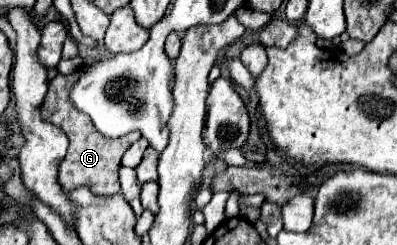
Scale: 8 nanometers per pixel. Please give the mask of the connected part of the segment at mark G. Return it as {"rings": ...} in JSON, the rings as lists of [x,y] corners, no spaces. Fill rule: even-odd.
{"rings":[[[76,69],[74,73],[70,75],[62,75],[58,73],[52,81],[50,81],[50,87],[48,87],[48,93],[44,97],[44,103],[40,107],[40,113],[42,113],[42,119],[46,119],[48,123],[60,127],[66,137],[70,139],[70,145],[68,145],[68,153],[64,157],[64,161],[60,163],[58,167],[58,183],[62,185],[62,189],[76,189],[76,187],[88,187],[92,189],[92,193],[96,195],[112,195],[112,193],[118,193],[120,191],[120,183],[118,183],[118,169],[120,169],[120,159],[124,155],[124,151],[134,143],[138,141],[142,135],[138,131],[132,131],[124,137],[118,137],[118,139],[108,139],[104,135],[100,135],[92,121],[80,113],[72,103],[70,103],[70,89],[72,85],[76,83],[76,79],[80,77],[80,69]]]}

